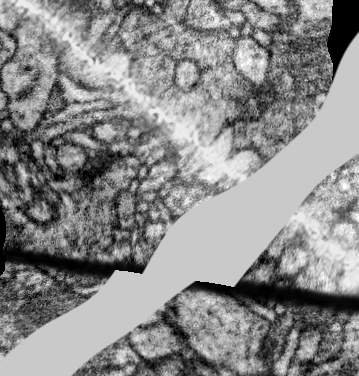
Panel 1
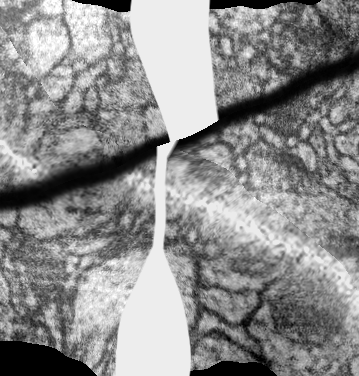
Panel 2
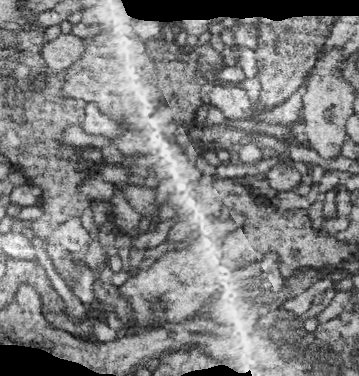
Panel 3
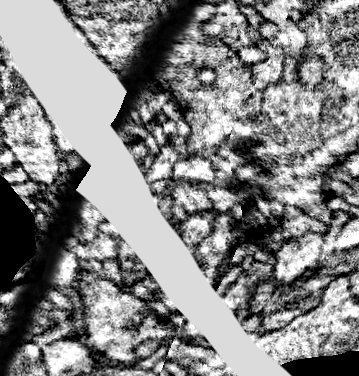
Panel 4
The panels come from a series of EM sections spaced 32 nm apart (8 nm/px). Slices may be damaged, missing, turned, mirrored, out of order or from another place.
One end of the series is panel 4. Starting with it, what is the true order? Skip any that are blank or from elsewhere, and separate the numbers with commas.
4, 3, 1, 2

